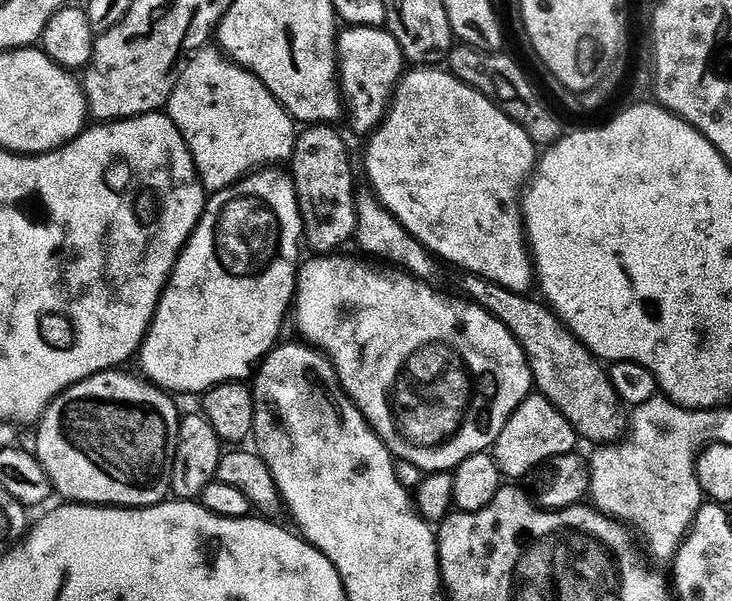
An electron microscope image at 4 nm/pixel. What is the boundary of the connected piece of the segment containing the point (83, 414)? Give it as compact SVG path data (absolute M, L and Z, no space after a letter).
M124 370L88 376L61 392L44 409L34 455L65 501L153 508L169 499L182 412L164 389L136 376L127 376Z

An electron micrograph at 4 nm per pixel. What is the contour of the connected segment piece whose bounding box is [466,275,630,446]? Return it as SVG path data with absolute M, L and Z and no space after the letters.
M469 275L467 279L467 299L485 308L490 315L497 316L510 330L510 334L514 334L514 338L520 343L528 359L535 391L539 395L545 396L560 411L570 422L572 429L576 431L577 437L581 441L593 440L593 445L596 446L608 446L613 442L623 441L630 432L630 412L614 390L611 375L605 369L603 372L599 368L601 365L598 363L597 357L593 356L590 349L568 329L567 324L552 311L551 307L547 303L539 304L538 301L531 300L531 295L523 292L511 292L509 288L503 288L494 282L483 280L480 276Z

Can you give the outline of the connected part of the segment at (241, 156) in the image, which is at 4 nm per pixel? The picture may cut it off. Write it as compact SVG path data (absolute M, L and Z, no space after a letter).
M205 47L183 65L180 80L166 105L167 115L171 116L178 126L192 155L196 175L208 194L220 192L245 176L280 162L276 160L291 161L298 135L297 121L280 105L275 94L254 73L241 67L223 51L213 48Z

